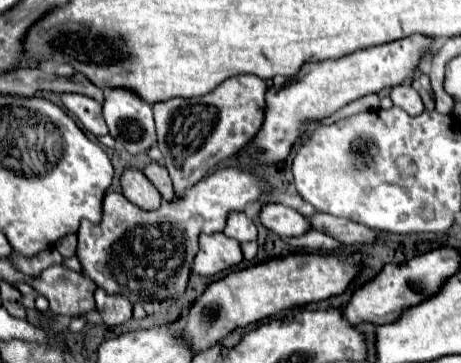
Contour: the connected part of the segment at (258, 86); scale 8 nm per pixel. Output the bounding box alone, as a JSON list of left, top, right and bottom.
[153,75,265,195]

